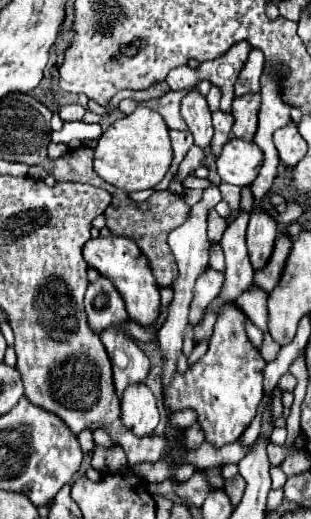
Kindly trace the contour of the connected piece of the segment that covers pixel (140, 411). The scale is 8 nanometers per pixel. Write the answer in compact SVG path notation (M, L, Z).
M144 383L130 385L124 391L120 409L122 409L124 427L130 429L138 437L146 437L146 435L154 433L154 429L160 421L156 397Z

